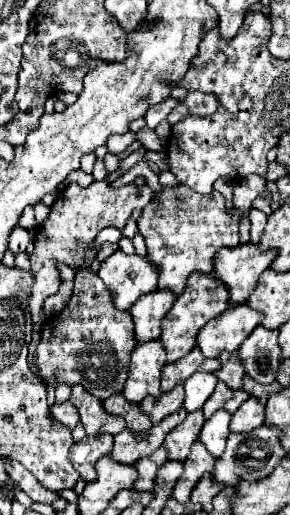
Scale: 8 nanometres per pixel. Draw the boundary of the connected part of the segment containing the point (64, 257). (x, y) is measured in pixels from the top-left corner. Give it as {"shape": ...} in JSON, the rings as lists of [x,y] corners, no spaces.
{"shape":[[[93,181],[89,187],[79,187],[77,183],[71,183],[59,193],[55,203],[51,205],[49,217],[45,219],[43,225],[37,227],[35,249],[31,253],[31,271],[35,275],[35,281],[29,298],[29,309],[34,325],[41,327],[47,321],[43,313],[44,300],[55,294],[61,285],[57,263],[81,267],[85,263],[87,247],[95,239],[95,235],[103,227],[111,227],[111,225],[123,229],[127,225],[131,211],[143,209],[149,203],[151,195],[153,191],[147,185],[137,187],[135,183],[129,183],[119,189],[111,189],[107,181]]]}

